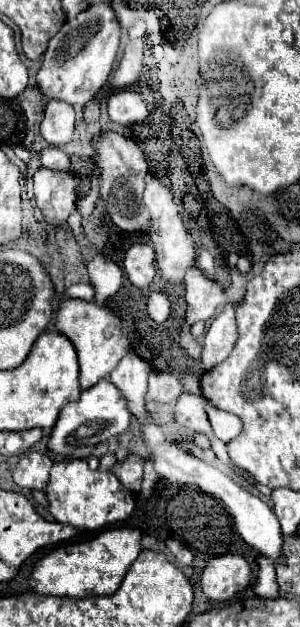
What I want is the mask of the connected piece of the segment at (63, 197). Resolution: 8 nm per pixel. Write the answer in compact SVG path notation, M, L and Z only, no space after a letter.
M39 168L33 174L35 200L49 224L67 224L67 216L75 206L75 188L77 182L69 172Z

